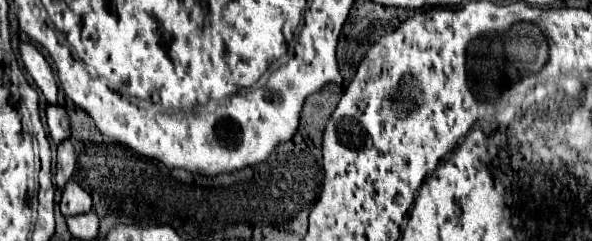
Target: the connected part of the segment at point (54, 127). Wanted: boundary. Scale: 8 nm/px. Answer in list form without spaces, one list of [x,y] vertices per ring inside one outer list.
[[[47,105],[45,117],[47,117],[49,135],[51,135],[51,139],[57,145],[63,143],[65,139],[69,139],[69,135],[71,135],[71,121],[69,121],[67,111],[61,105]]]

